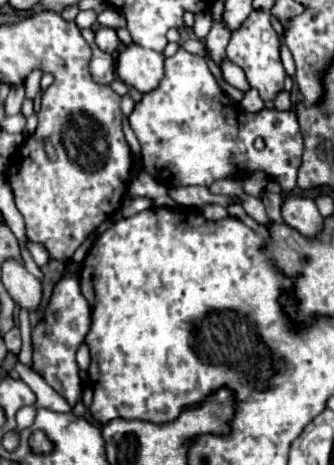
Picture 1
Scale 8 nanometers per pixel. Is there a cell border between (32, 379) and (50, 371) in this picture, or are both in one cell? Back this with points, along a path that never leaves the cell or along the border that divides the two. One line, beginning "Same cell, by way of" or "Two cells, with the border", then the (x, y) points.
Two cells, with the border (31, 366), (72, 407)

